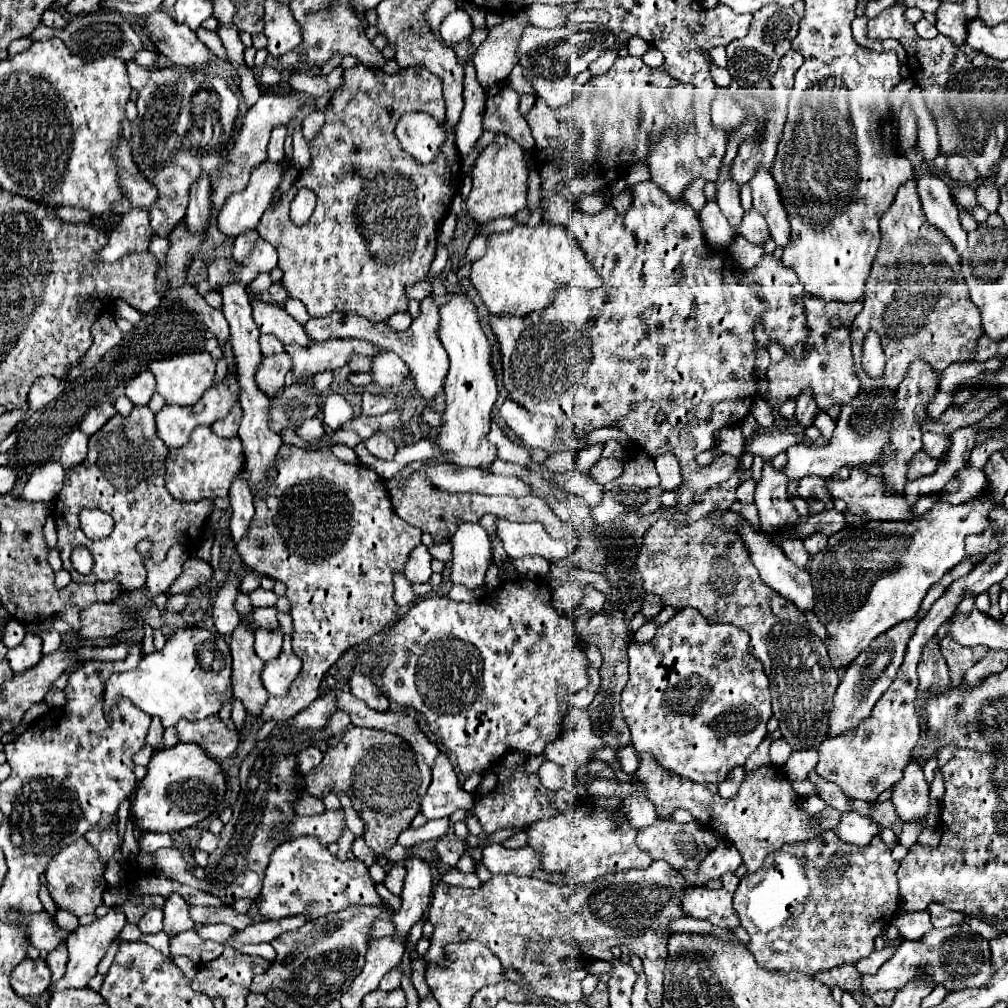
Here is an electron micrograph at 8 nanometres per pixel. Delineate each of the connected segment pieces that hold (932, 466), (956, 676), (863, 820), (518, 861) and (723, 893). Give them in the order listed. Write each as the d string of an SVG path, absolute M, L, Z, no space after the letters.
M924 450L916 452L914 458L912 458L912 462L908 464L908 480L916 480L920 476L930 476L932 472L936 472L938 464L940 462L936 458L928 456Z
M944 636L940 640L940 650L944 652L952 686L962 684L962 678L964 678L966 670L972 668L988 652L988 648L980 648L980 646L968 648L968 646L956 644L954 640L948 640L948 636Z
M844 812L840 820L840 828L836 828L836 834L850 844L858 846L868 846L874 836L880 834L880 824L874 822L872 818L860 816L856 812Z
M500 844L484 848L482 864L490 870L490 874L516 874L530 876L536 872L536 856L528 846L518 850L506 850Z
M688 888L682 900L684 912L698 920L708 920L720 928L736 928L740 926L738 914L732 908L732 894L724 888L708 890L708 888Z

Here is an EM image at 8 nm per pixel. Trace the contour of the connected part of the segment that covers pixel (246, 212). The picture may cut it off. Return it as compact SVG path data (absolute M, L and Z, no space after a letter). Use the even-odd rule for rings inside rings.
M288 136L286 138L286 144L288 144L288 148L286 148L286 152L288 152L288 158L286 160L282 160L282 162L276 162L276 164L270 164L268 160L264 162L264 164L260 164L260 168L256 168L254 172L252 172L252 176L250 176L250 182L248 182L248 188L244 190L244 192L238 192L236 196L230 196L228 200L226 200L226 204L222 206L222 210L220 210L220 214L218 214L218 230L222 232L222 234L226 234L226 236L230 236L230 238L236 238L238 234L242 234L242 232L248 232L248 230L254 230L256 226L258 226L258 222L260 222L260 218L262 218L262 214L268 210L268 206L270 206L270 202L272 202L272 192L278 188L278 184L280 184L280 180L282 180L282 176L284 176L284 172L286 172L286 168L288 168L288 162L290 162L290 156L292 156L292 138Z

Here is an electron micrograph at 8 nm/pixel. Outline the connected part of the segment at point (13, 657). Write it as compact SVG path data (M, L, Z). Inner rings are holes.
M26 632L20 646L8 650L8 662L14 672L24 672L36 666L42 658L42 638L34 632Z

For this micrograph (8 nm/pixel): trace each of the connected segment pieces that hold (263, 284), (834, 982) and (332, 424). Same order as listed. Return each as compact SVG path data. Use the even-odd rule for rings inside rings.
M260 274L260 276L256 276L252 282L250 282L250 292L254 292L254 294L262 294L262 292L266 292L268 288L270 288L270 284L272 284L272 278L270 278L270 274Z
M844 964L844 966L832 968L828 972L818 972L818 974L814 974L814 978L824 982L826 986L840 986L846 992L860 988L860 974L852 964Z
M330 394L326 396L324 400L324 426L336 430L340 428L340 424L348 422L350 418L354 418L354 412L352 412L352 406L346 402L344 396L340 394Z

